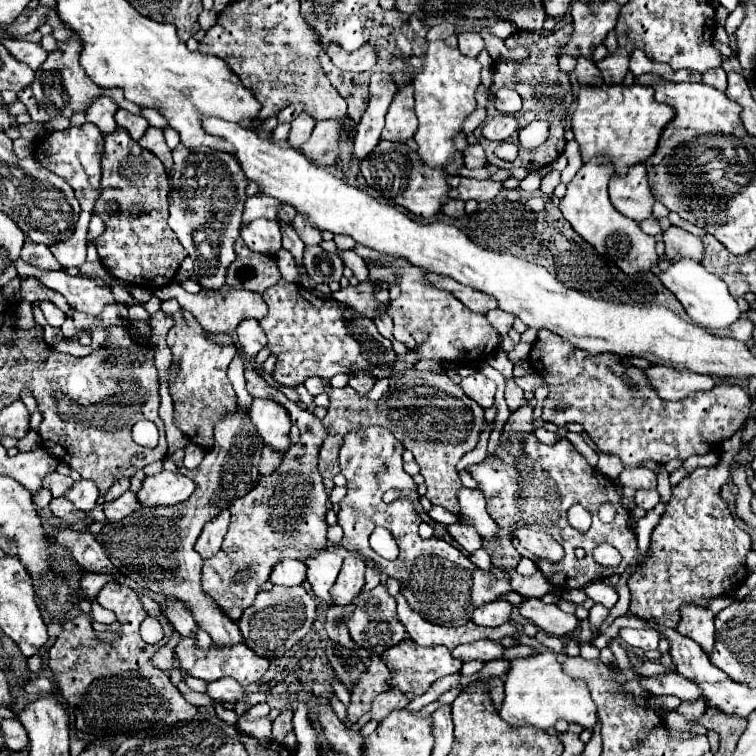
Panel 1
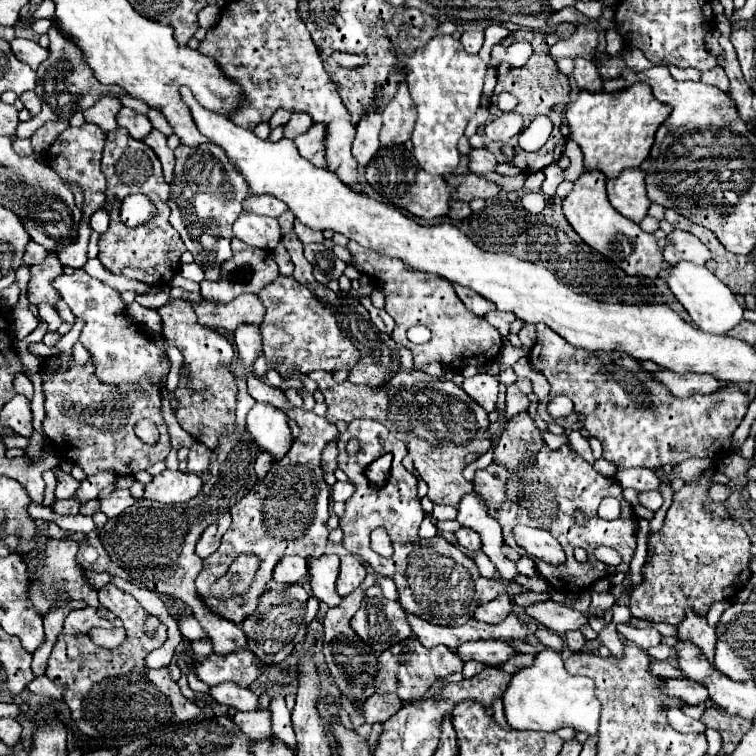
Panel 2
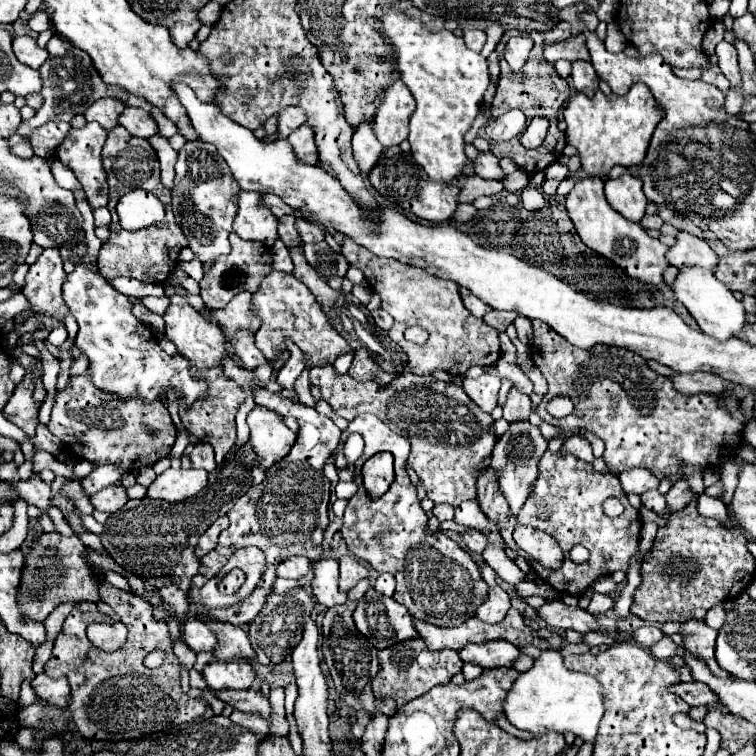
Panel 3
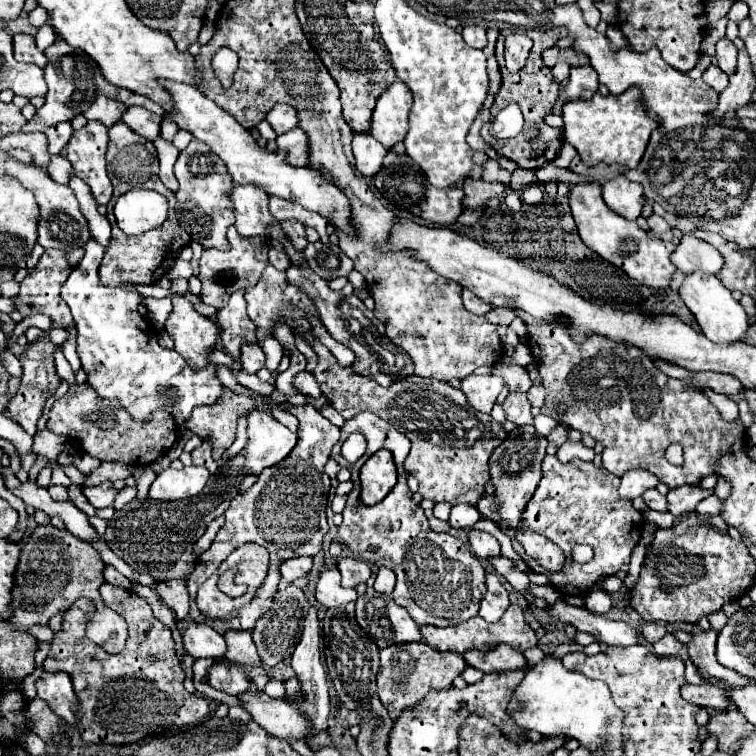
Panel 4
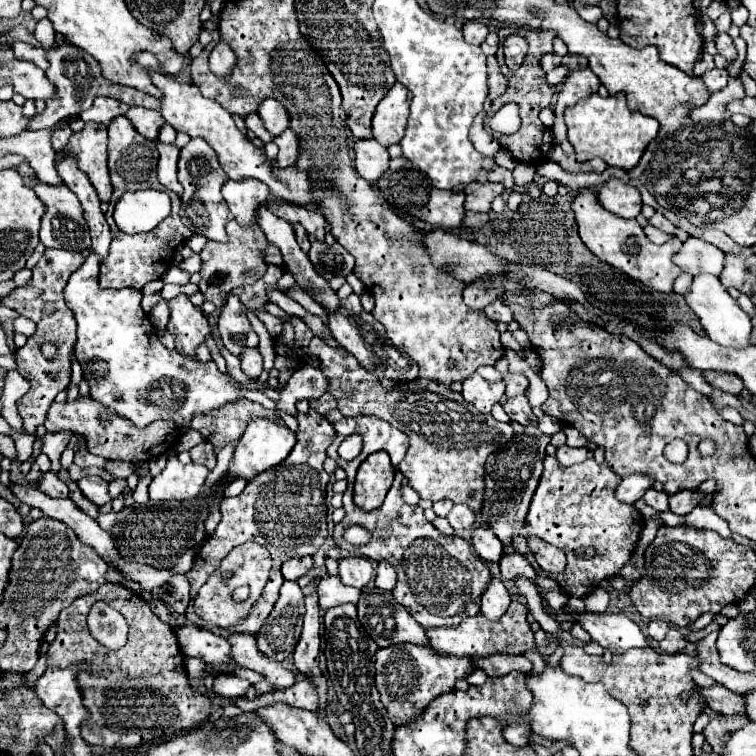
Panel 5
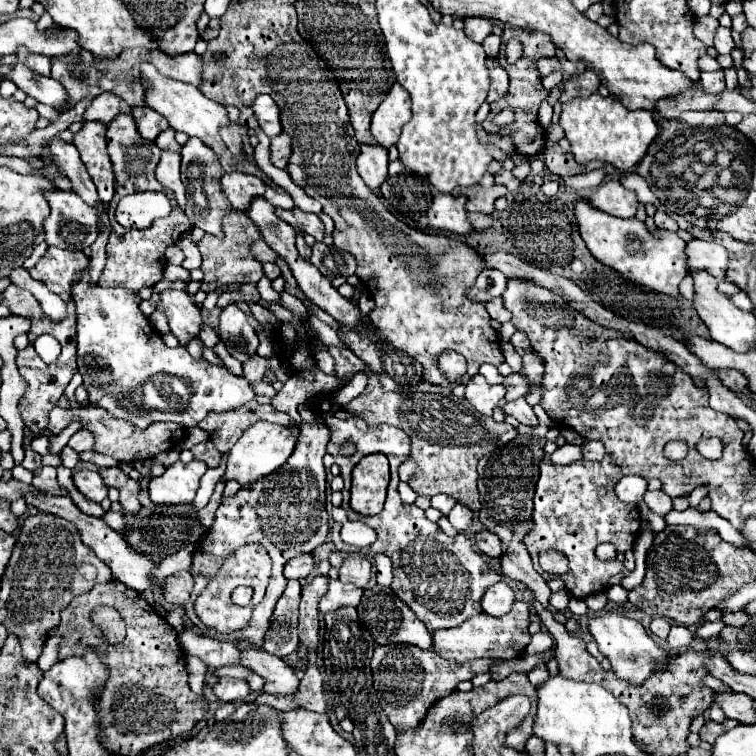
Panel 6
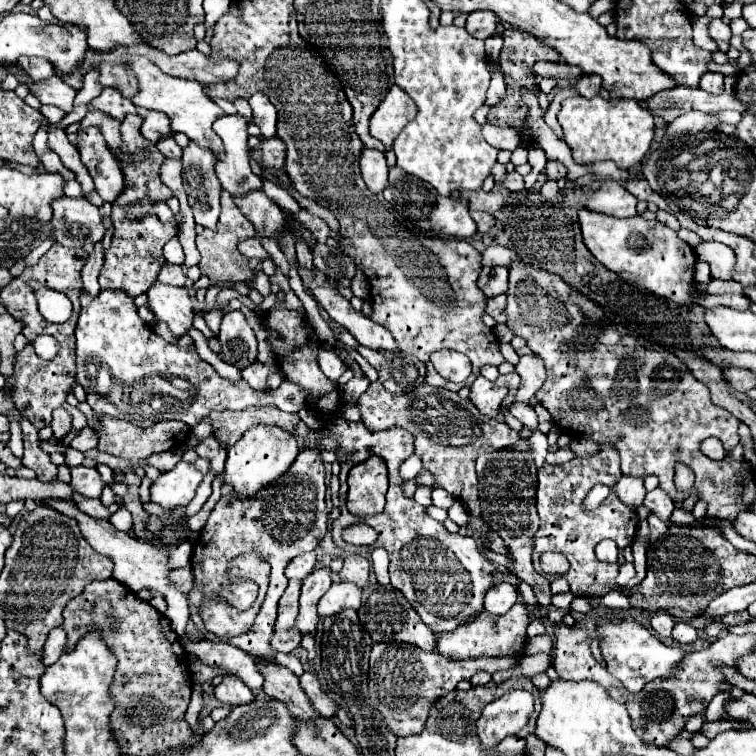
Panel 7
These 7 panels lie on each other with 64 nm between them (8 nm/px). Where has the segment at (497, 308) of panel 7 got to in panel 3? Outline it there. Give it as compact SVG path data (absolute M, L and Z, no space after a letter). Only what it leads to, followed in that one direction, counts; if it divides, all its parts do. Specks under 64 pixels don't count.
M490 310L484 316L484 322L490 324L492 328L496 328L498 332L506 332L506 328L516 320L516 312L500 312L500 310Z

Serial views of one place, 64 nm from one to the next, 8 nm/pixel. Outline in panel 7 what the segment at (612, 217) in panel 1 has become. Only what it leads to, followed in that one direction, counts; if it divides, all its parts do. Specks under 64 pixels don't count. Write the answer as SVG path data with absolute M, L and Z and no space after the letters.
M582 208L578 212L584 244L598 262L608 270L622 276L626 282L644 286L660 298L668 298L678 304L690 304L688 288L694 286L694 264L696 256L692 248L676 236L674 230L660 224L658 220L644 220L642 216L634 218L612 218L600 212Z

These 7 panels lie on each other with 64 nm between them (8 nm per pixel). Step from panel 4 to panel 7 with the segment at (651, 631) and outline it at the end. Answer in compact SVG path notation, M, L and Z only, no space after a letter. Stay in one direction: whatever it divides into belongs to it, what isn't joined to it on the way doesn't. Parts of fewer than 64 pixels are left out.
M660 610L660 612L652 614L652 628L654 628L654 632L658 636L670 636L674 624L676 624L676 618L672 614L668 614L668 612Z

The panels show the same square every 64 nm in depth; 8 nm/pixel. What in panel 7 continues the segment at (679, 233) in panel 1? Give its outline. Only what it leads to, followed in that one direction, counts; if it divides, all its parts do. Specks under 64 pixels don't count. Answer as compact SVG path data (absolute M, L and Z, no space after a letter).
M700 242L694 248L696 260L704 260L710 266L710 274L712 278L722 278L722 280L732 280L730 272L734 268L734 252L720 244L720 242Z

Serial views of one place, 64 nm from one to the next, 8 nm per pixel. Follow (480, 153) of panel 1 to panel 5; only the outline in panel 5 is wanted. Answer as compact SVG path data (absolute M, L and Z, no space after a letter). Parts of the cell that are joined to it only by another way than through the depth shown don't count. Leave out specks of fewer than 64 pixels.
M494 164L492 170L488 170L488 182L500 182L506 186L506 190L514 188L514 180L512 180L512 172L506 168L500 168Z

